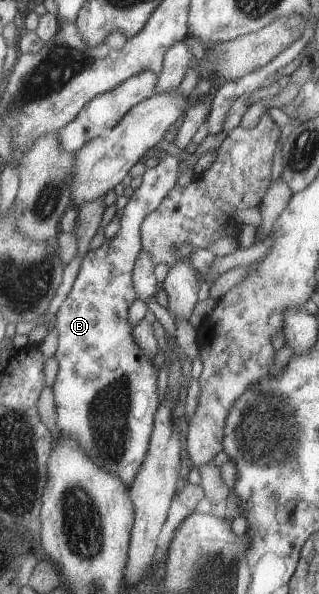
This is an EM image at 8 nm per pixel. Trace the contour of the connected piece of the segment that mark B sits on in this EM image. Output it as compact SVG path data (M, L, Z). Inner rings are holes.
M168 153L160 154L160 161L156 166L152 168L148 168L142 174L142 181L140 186L133 190L131 196L128 198L125 206L123 206L121 210L121 217L119 220L120 227L117 233L106 240L106 242L102 242L98 248L94 248L92 250L88 250L81 259L78 273L74 279L74 282L71 286L71 289L67 293L65 299L59 305L56 315L55 315L55 330L57 330L57 346L54 352L54 356L57 359L57 372L55 379L52 383L52 391L53 391L53 400L56 404L56 425L58 430L61 430L62 434L65 436L71 436L71 438L75 438L75 442L81 446L81 450L85 450L85 454L89 456L89 460L91 462L95 462L98 466L101 466L102 469L109 470L109 473L117 476L125 486L131 486L131 482L133 482L133 478L135 478L135 474L137 474L137 470L139 470L139 466L141 466L141 462L143 462L143 458L145 458L145 454L147 454L147 446L149 446L149 436L151 436L151 428L153 428L153 416L155 416L155 410L157 410L159 399L157 398L157 368L154 367L153 364L153 356L144 356L142 350L136 343L133 341L131 336L132 326L127 322L127 308L135 298L137 298L137 294L135 292L131 270L133 270L133 264L135 264L135 258L137 258L137 254L139 254L139 250L141 250L141 241L140 241L140 226L142 220L145 218L146 214L149 214L152 210L155 210L157 206L159 206L159 202L161 199L173 188L173 185L176 184L177 176L178 176L178 166L179 161L177 157L170 156Z

